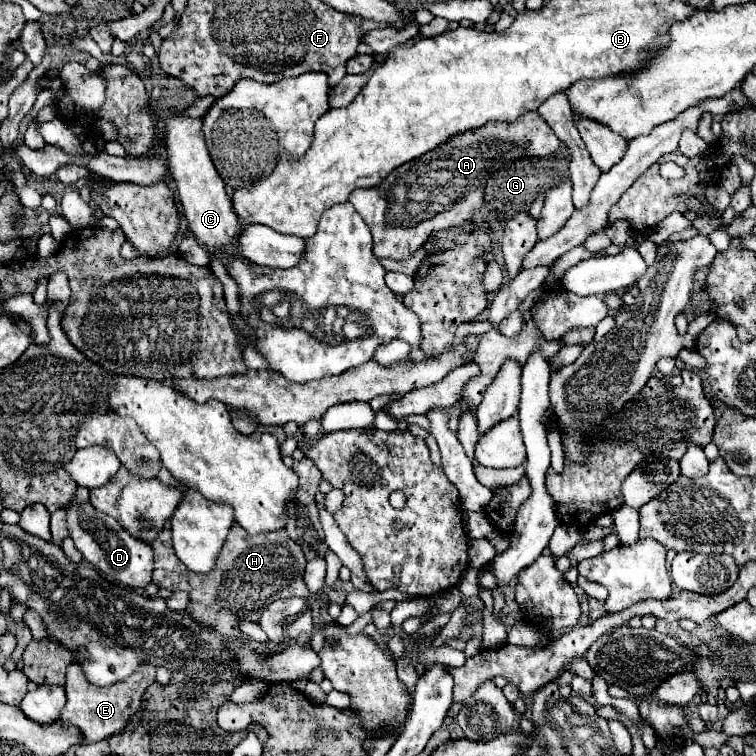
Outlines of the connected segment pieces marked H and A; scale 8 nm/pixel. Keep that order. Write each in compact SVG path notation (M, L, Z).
M165 522L161 534L151 544L155 552L155 570L153 584L167 590L185 590L189 594L189 614L201 626L213 628L217 634L237 640L241 638L239 624L243 620L259 622L261 612L275 600L287 598L311 598L309 588L303 582L305 556L299 544L295 544L285 530L249 536L235 522L227 534L227 540L215 560L215 566L207 574L195 574L181 564L171 546L171 526Z
M527 112L515 124L489 122L479 130L453 136L443 146L411 160L393 170L377 188L359 188L349 202L367 222L373 234L373 254L377 258L405 260L425 240L437 232L471 220L475 210L483 206L483 190L487 178L507 160L525 156L547 156L557 152L561 140L537 112Z

